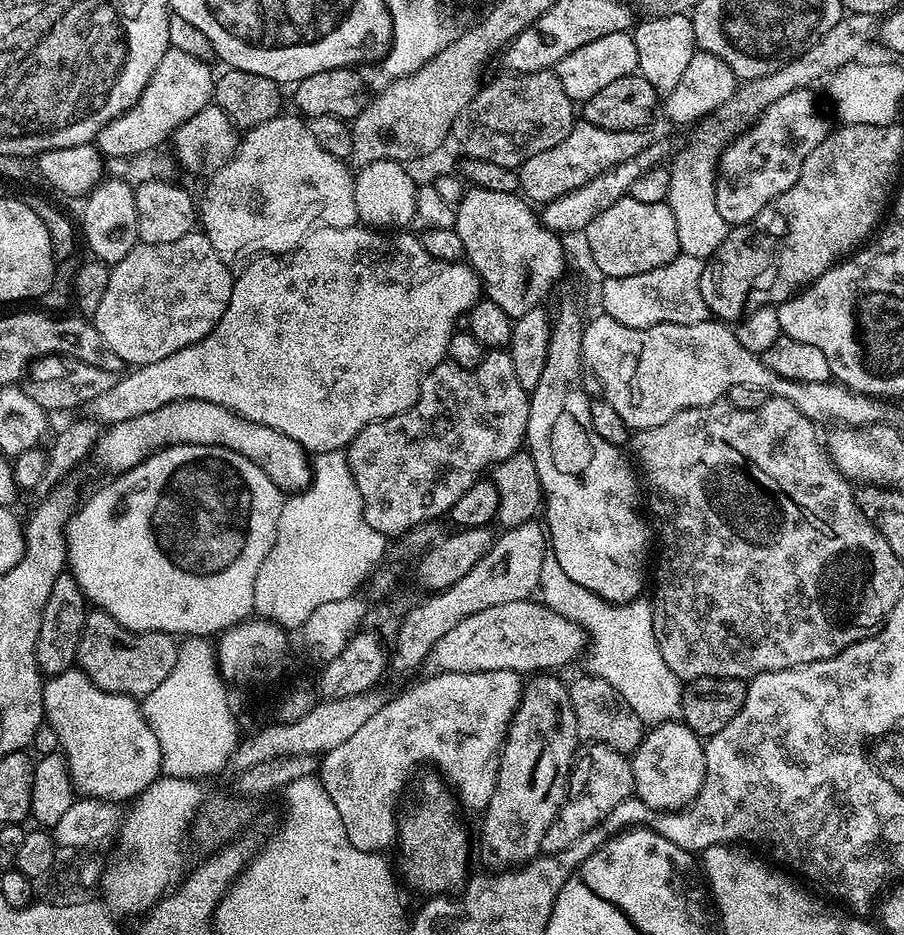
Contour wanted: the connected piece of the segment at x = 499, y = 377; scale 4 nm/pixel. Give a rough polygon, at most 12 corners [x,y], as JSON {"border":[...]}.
{"border":[[507,350],[434,366],[348,465],[366,522],[447,517],[525,447]]}

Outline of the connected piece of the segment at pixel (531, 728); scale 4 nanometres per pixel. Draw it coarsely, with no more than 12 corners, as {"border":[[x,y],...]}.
{"border":[[568,684],[524,685],[480,824],[480,860],[541,855],[568,795]]}

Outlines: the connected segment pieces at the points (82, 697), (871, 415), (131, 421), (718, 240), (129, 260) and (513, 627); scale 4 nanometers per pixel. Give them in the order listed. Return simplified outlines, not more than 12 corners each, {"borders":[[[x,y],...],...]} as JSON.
{"borders":[[[79,667],[44,719],[81,797],[132,802],[162,750],[131,696]],[[715,318],[584,326],[584,387],[632,430],[761,388],[820,426],[881,399],[774,375]],[[175,400],[107,425],[94,459],[129,472],[174,444],[250,458],[288,494],[309,453],[220,404]],[[857,12],[806,54],[743,81],[670,164],[683,255],[711,260],[725,146],[778,98],[857,63],[877,17]],[[200,230],[138,242],[90,319],[125,365],[200,341],[234,279]],[[529,598],[490,606],[432,648],[435,673],[556,670],[587,633]]]}

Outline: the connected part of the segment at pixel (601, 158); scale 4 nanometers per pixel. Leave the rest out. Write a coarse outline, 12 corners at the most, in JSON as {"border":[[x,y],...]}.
{"border":[[577,122],[520,165],[520,192],[546,205],[634,158],[644,130]]}

